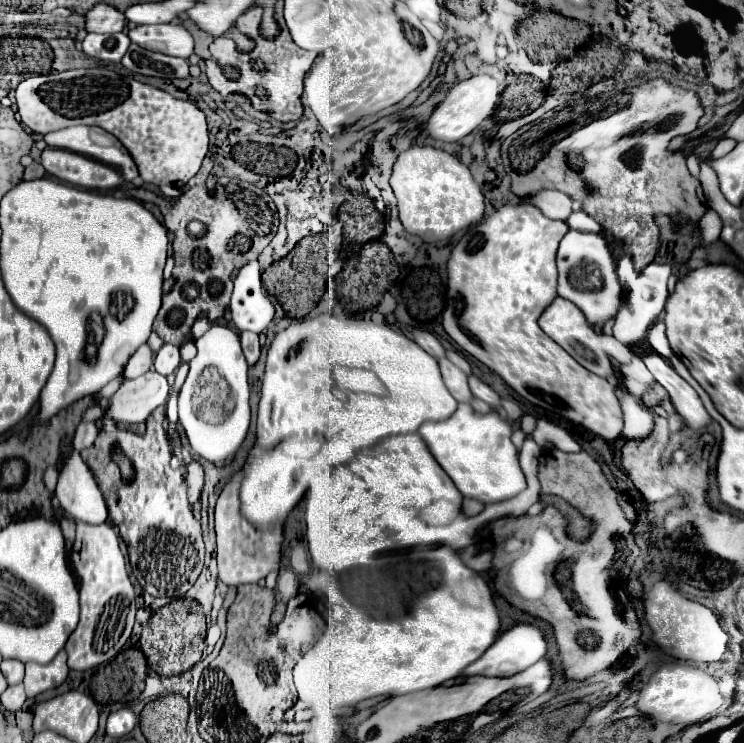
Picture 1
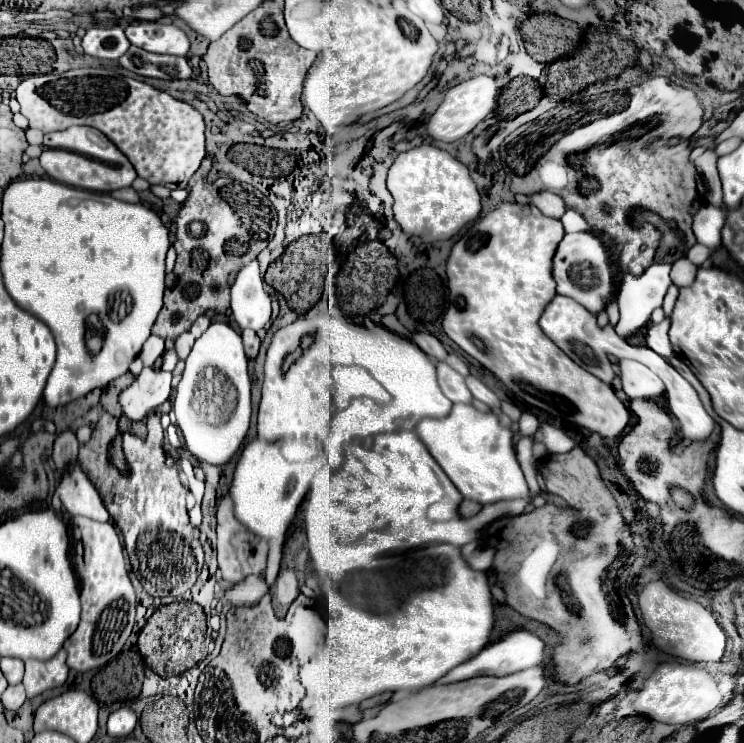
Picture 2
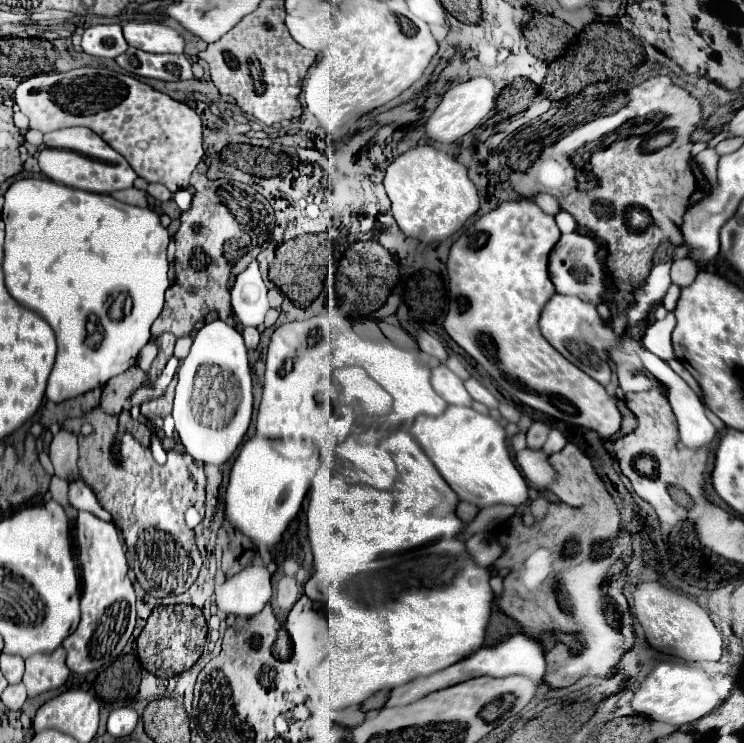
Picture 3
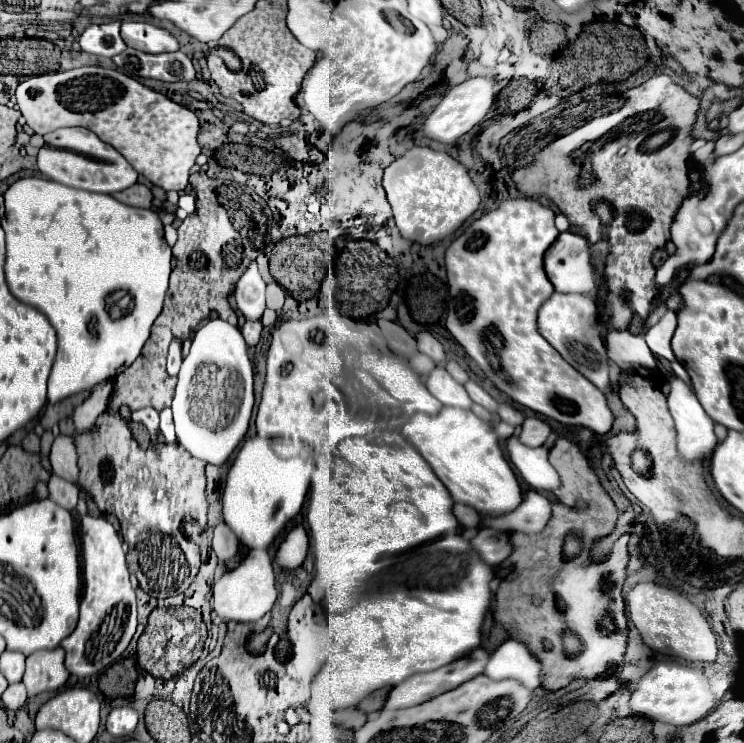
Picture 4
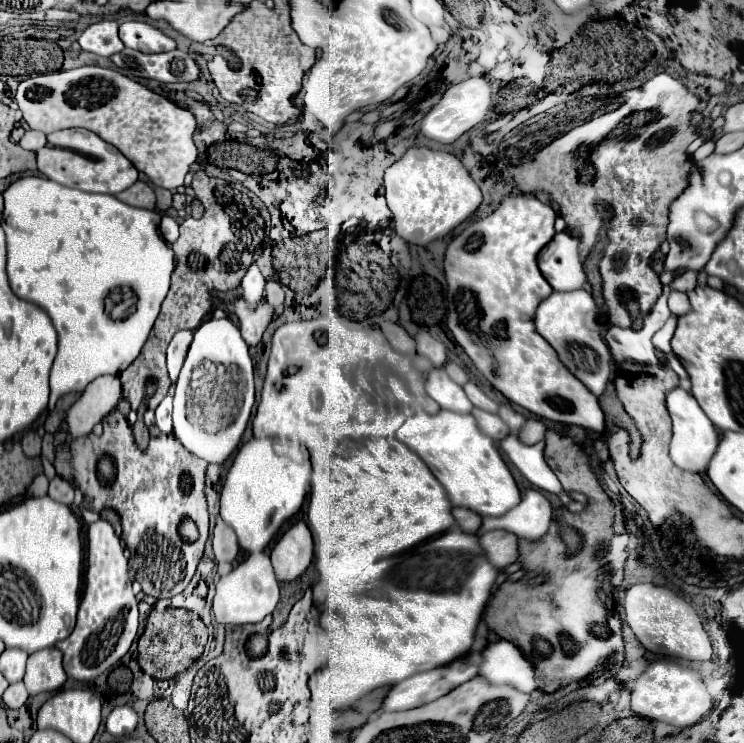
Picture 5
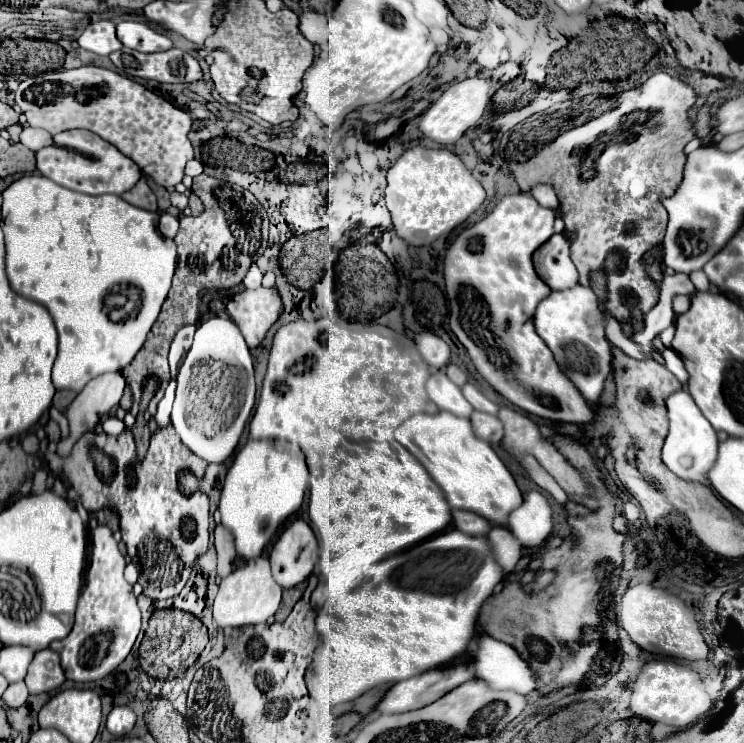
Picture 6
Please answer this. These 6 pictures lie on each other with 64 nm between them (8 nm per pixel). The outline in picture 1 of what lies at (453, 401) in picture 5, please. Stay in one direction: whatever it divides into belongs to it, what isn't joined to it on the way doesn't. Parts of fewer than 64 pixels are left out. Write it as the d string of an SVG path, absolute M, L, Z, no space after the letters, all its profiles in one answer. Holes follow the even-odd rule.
M440 358L438 364L440 364L442 378L444 378L444 384L450 390L450 394L458 402L470 402L472 400L472 392L468 388L468 376L458 366L454 366L448 358Z

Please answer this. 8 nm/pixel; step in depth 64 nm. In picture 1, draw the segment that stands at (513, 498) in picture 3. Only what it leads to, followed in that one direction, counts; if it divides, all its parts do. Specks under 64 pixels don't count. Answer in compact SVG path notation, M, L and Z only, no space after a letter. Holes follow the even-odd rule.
M458 404L458 410L442 422L424 422L418 434L428 444L436 462L444 468L450 480L466 498L476 498L484 504L502 502L526 490L526 478L518 464L518 450L512 444L512 424L500 418L498 412L476 414L470 404Z

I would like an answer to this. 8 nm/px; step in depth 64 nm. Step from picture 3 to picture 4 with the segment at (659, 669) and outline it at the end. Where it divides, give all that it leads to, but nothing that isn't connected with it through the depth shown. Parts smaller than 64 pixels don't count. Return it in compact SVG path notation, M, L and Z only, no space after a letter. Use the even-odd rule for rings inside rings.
M660 660L656 662L638 682L636 690L632 692L630 706L634 714L646 716L650 720L666 722L672 726L688 726L704 718L714 706L718 698L714 696L710 682L704 672L692 668L688 664L680 664L676 660Z

